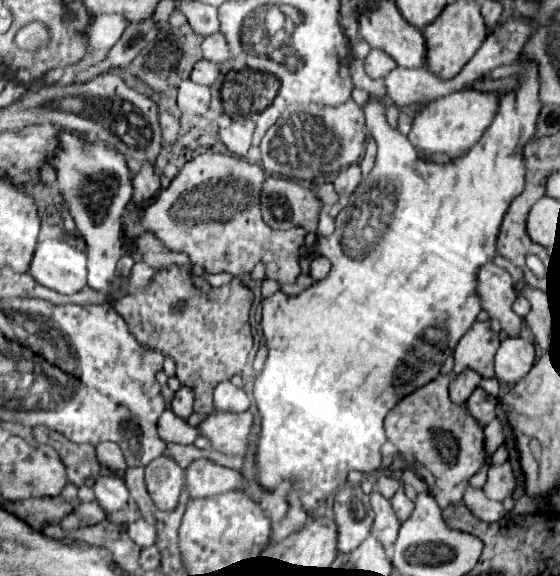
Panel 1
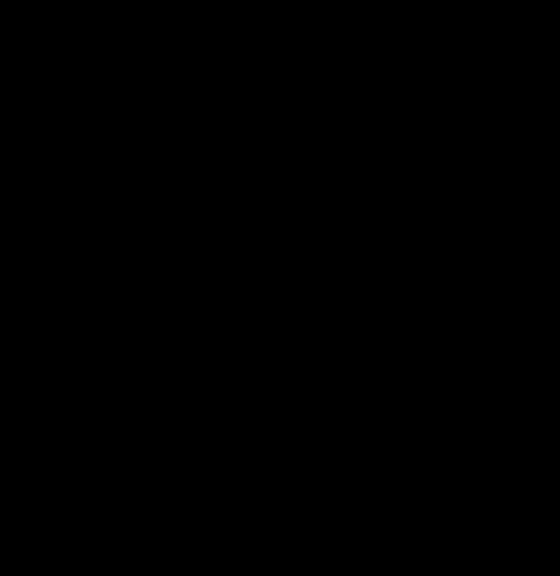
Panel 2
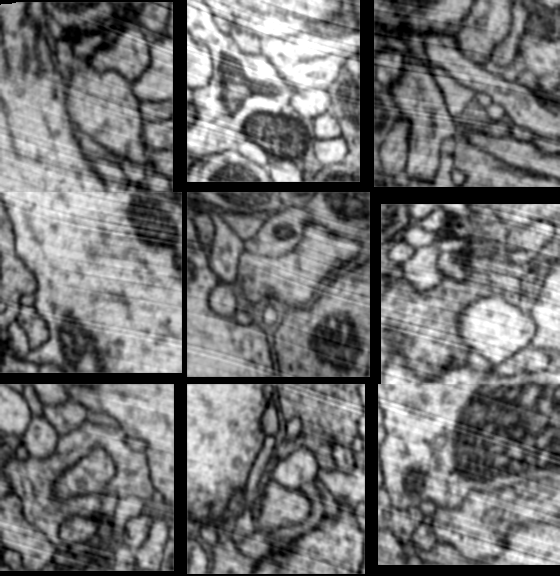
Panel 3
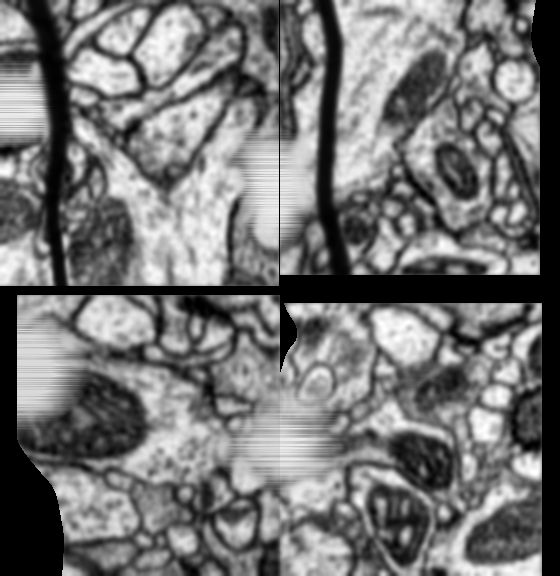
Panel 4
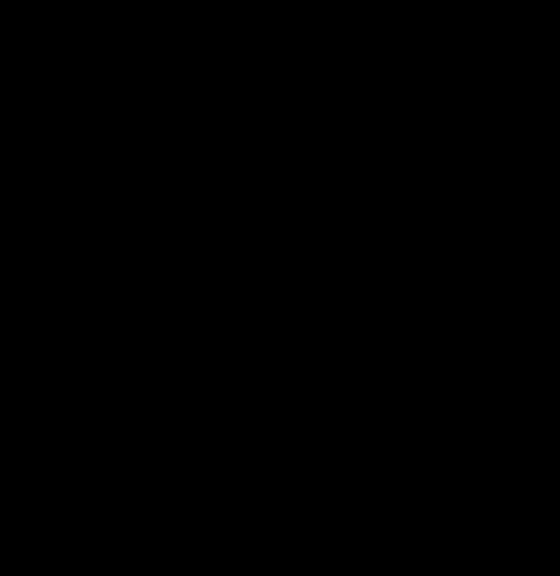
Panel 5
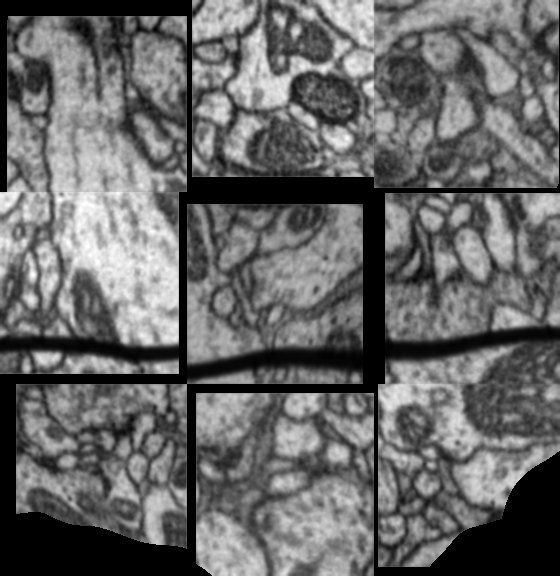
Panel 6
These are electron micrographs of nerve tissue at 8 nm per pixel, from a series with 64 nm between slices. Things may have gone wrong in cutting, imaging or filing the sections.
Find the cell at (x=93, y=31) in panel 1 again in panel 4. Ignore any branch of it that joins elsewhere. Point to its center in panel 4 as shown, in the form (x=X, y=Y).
(x=382, y=370)

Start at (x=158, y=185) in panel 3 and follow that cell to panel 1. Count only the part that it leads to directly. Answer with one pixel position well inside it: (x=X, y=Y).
(x=369, y=160)

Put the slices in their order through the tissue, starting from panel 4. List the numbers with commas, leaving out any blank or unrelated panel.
4, 1, 6, 3

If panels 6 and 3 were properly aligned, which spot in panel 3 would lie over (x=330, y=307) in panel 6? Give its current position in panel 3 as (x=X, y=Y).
(x=321, y=306)

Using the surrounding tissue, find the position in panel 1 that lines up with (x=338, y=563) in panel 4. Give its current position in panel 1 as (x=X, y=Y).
(x=28, y=221)

